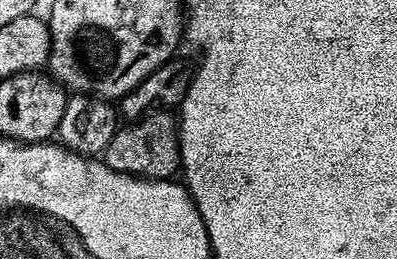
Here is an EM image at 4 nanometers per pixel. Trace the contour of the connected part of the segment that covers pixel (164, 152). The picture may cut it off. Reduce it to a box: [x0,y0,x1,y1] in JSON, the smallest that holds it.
[103,110,181,180]

